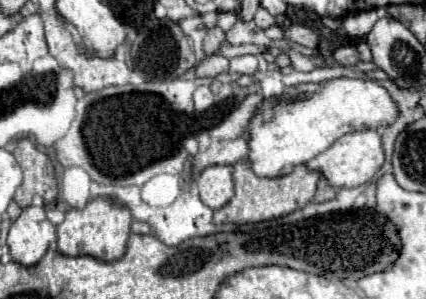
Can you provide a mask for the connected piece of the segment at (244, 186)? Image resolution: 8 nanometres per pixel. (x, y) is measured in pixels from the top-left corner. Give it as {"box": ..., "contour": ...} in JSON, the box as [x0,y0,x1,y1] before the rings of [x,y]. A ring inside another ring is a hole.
{"box":[217,160,321,224],"contour":[[[239,160],[237,164],[233,164],[235,196],[217,212],[225,212],[225,222],[237,222],[237,224],[281,218],[297,208],[303,208],[307,202],[313,200],[319,176],[321,176],[319,170],[309,170],[307,166],[299,166],[297,172],[285,174],[281,178],[261,178],[251,170],[249,160]]]}

